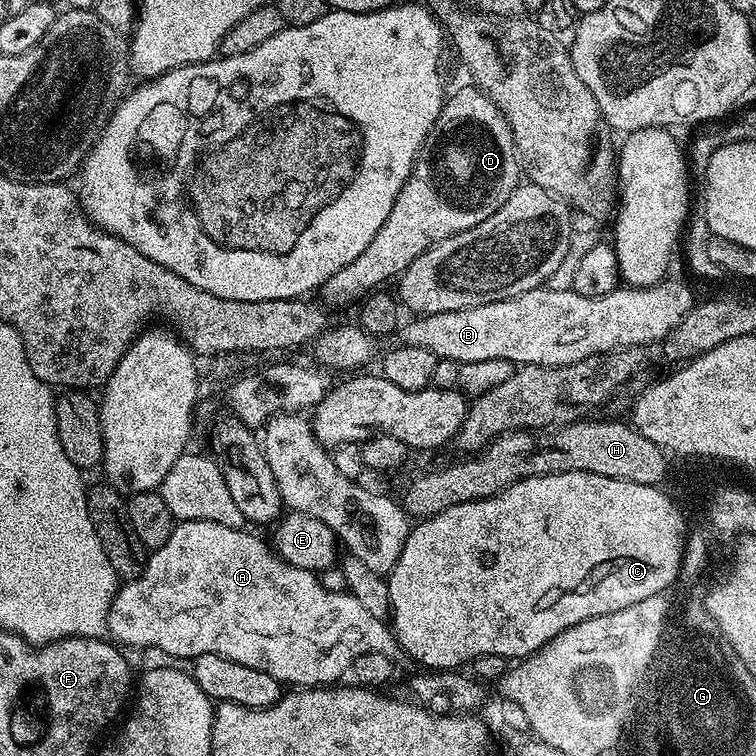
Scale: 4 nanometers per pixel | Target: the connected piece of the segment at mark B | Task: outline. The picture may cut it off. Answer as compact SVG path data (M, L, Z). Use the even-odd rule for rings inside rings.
M665 278L652 287L619 286L601 297L587 297L572 289L552 290L541 286L526 290L514 298L498 302L486 302L482 306L470 306L470 310L446 310L446 314L430 314L412 318L409 324L398 328L399 346L422 346L441 360L455 360L458 364L483 362L487 359L509 359L517 366L533 364L557 368L590 358L594 354L612 352L616 348L638 348L656 346L669 336L686 318L694 306L692 292L684 284Z

